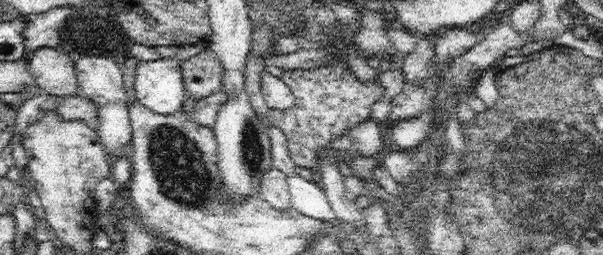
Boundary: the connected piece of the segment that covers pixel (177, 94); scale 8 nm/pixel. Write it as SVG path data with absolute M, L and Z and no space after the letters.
M207 41L199 42L197 45L181 45L174 58L160 58L150 62L139 62L135 76L136 100L153 110L153 113L161 115L173 115L182 112L183 103L187 100L185 86L182 76L181 63L199 54L208 47Z

